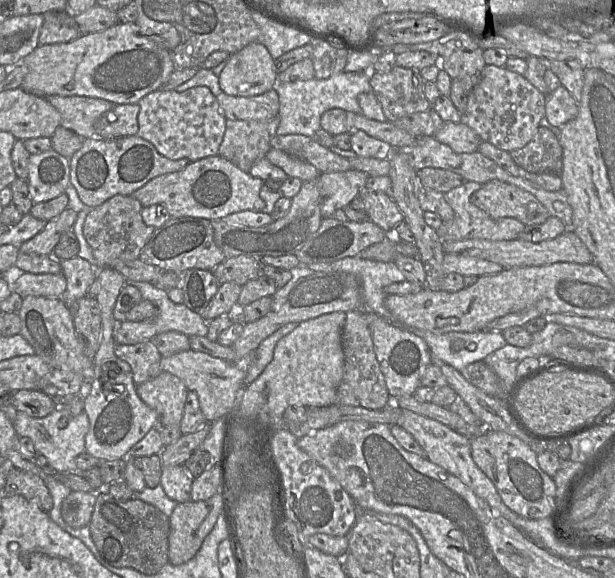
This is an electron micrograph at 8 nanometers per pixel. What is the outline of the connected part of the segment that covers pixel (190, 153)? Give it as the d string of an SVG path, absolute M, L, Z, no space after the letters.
M206 86L183 92L158 89L139 103L138 136L153 144L159 154L170 159L194 162L218 155L226 128L226 117L210 89Z

